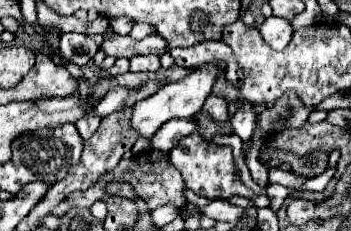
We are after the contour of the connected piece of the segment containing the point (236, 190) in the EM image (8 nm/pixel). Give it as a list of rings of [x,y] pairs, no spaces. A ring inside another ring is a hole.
[[[192,134],[188,138],[182,138],[182,142],[170,152],[170,164],[180,170],[182,178],[186,182],[186,188],[194,190],[198,196],[204,196],[208,200],[246,196],[248,199],[253,199],[257,208],[268,206],[266,194],[254,194],[236,176],[236,172],[234,172],[234,160],[232,160],[232,148],[230,146],[214,146],[214,144],[206,142],[204,138],[200,138],[200,134]]]

